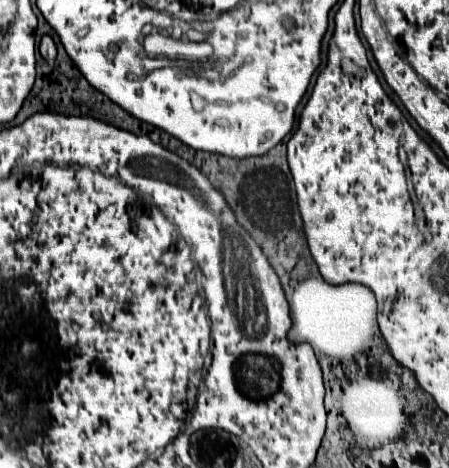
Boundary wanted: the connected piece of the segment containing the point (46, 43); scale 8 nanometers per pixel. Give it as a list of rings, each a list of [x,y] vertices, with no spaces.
[[[43,36],[43,38],[41,38],[39,52],[41,52],[41,56],[43,56],[49,64],[55,60],[55,56],[57,56],[57,46],[55,46],[55,42],[53,42],[51,36]]]

